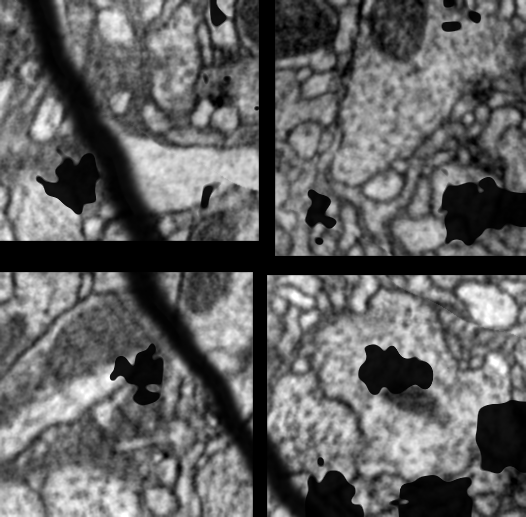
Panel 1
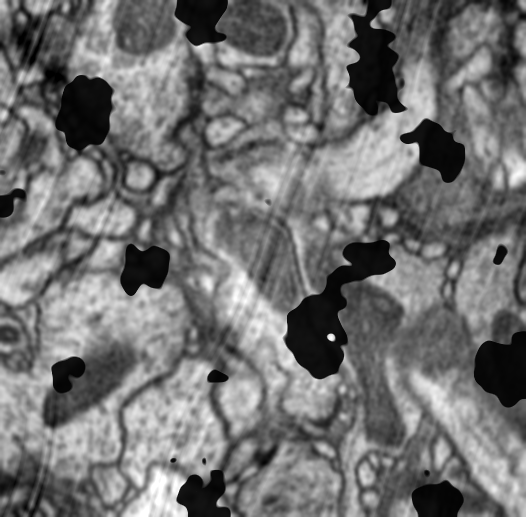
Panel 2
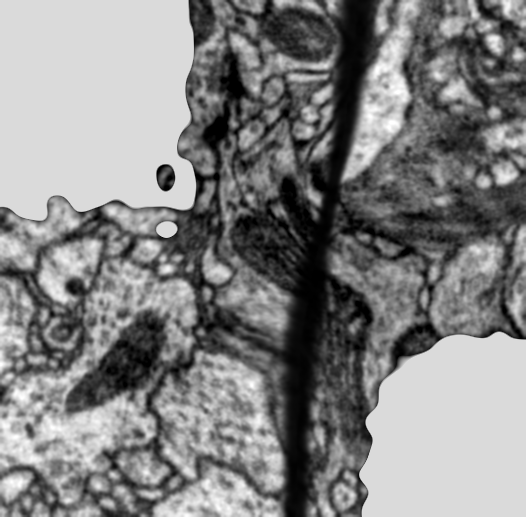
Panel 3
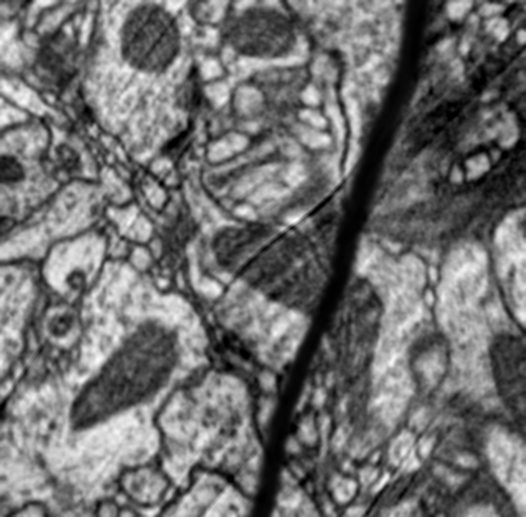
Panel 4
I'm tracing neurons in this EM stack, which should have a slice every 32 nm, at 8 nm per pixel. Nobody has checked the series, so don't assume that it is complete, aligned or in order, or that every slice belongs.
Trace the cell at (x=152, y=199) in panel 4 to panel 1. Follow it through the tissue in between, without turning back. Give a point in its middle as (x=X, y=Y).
(x=382, y=187)

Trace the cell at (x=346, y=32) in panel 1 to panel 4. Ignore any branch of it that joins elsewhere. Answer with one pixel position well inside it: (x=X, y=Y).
(x=207, y=66)

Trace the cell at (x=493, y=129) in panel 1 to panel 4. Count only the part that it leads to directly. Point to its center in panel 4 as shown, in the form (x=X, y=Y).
(x=73, y=156)

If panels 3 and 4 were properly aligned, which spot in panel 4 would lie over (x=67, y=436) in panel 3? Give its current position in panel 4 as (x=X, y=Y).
(x=76, y=462)

